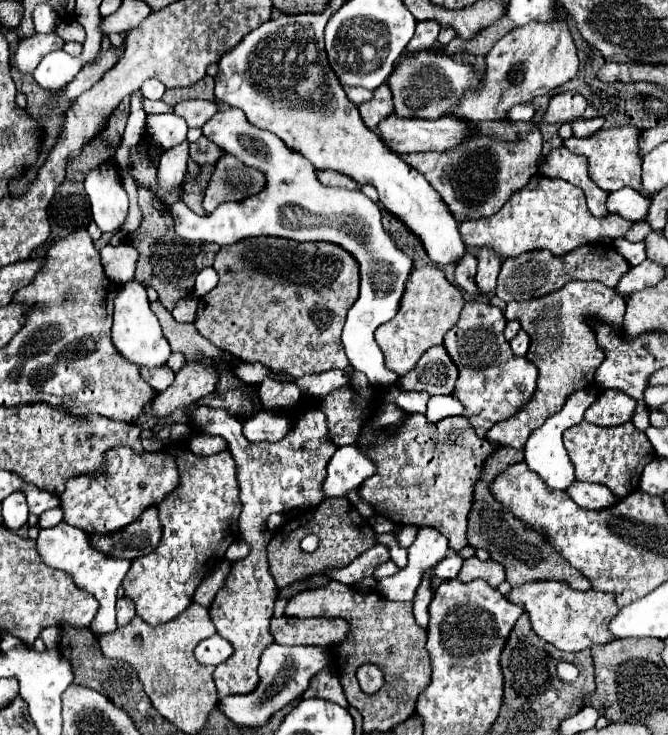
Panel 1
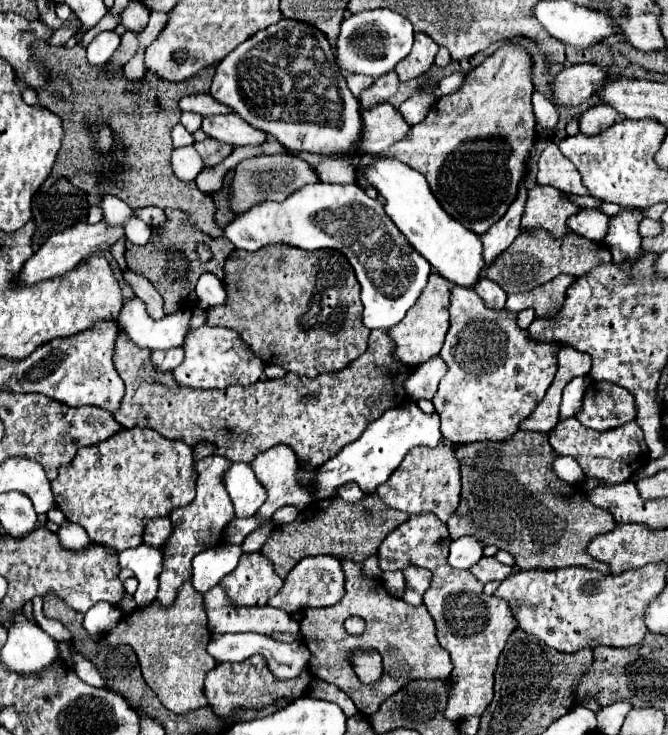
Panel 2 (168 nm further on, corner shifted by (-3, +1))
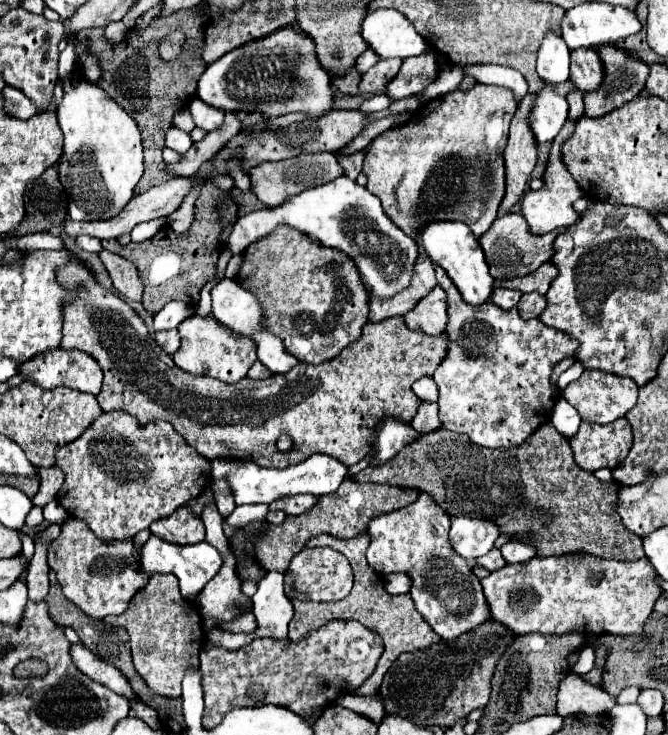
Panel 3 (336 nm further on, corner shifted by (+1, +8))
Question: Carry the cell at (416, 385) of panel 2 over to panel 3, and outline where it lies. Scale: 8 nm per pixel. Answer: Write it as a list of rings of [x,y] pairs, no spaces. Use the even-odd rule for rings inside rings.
[[[422,377],[422,379],[418,379],[418,381],[412,385],[412,389],[414,389],[414,393],[416,393],[422,401],[436,403],[438,389],[436,389],[436,383],[432,381],[432,377]]]

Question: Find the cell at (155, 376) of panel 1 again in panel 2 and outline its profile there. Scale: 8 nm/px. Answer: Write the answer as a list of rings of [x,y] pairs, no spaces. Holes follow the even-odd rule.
[[[172,348],[168,352],[152,352],[152,364],[160,372],[172,372],[184,358],[184,348]]]

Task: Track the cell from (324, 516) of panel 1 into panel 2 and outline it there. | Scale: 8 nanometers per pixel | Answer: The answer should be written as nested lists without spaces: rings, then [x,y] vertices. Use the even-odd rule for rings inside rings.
[[[370,494],[356,504],[348,504],[338,498],[318,500],[300,510],[298,518],[292,524],[276,526],[260,552],[268,560],[272,560],[274,570],[280,578],[286,578],[296,562],[312,554],[330,554],[338,560],[364,562],[368,556],[378,552],[378,546],[384,542],[384,538],[406,518],[408,514],[388,508],[376,494]]]

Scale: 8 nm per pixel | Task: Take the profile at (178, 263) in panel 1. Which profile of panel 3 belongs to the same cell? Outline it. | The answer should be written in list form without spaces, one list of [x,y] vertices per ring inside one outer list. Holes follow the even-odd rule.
[[[204,185],[204,189],[198,195],[196,201],[196,217],[194,223],[206,223],[206,239],[204,237],[194,237],[194,231],[190,231],[188,237],[178,237],[170,231],[170,227],[164,227],[160,233],[156,233],[152,239],[146,239],[142,243],[128,243],[120,245],[116,239],[106,239],[102,241],[102,247],[126,257],[130,263],[136,265],[140,279],[144,281],[144,293],[142,293],[142,307],[150,313],[156,315],[168,301],[180,299],[192,307],[198,305],[200,301],[200,289],[214,277],[216,273],[216,261],[222,251],[222,245],[218,241],[218,235],[222,231],[220,225],[220,213],[216,209],[220,207],[220,197],[230,199],[230,191],[222,191],[216,185]]]

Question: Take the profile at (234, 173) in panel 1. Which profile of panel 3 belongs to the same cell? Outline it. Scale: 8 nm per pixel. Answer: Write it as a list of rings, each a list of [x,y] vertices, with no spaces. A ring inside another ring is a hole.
[[[316,153],[316,155],[300,155],[300,157],[294,157],[288,161],[278,161],[278,163],[272,163],[272,161],[262,163],[252,169],[250,181],[252,181],[254,195],[262,203],[276,207],[276,205],[282,205],[288,197],[302,193],[302,189],[324,185],[324,183],[334,181],[336,177],[342,177],[342,175],[344,175],[344,169],[336,161],[334,153]]]

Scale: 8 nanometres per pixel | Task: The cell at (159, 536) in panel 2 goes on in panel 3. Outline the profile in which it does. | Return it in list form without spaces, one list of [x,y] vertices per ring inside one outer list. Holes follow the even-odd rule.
[[[180,507],[170,517],[152,523],[150,531],[152,535],[162,537],[164,541],[176,545],[194,545],[204,541],[206,537],[202,519],[196,513],[192,513],[188,507]]]

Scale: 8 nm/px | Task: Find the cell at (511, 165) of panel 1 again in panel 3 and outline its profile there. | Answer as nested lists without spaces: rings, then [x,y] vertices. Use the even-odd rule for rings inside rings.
[[[476,83],[468,93],[452,91],[444,97],[424,103],[418,111],[412,113],[408,123],[384,131],[370,143],[364,159],[368,191],[382,201],[384,213],[388,213],[388,217],[396,221],[396,227],[404,229],[412,241],[416,241],[416,229],[428,221],[460,221],[468,225],[478,239],[490,229],[504,199],[506,175],[502,153],[516,109],[518,103],[510,89],[482,83]]]

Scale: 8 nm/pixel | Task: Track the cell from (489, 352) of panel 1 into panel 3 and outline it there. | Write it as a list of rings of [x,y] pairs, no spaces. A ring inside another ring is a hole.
[[[438,265],[436,279],[438,285],[448,295],[448,327],[446,335],[450,341],[450,349],[446,359],[440,363],[440,367],[434,373],[434,381],[440,389],[438,407],[440,407],[440,419],[444,429],[464,433],[470,437],[472,443],[498,449],[498,447],[516,447],[526,441],[532,431],[536,431],[538,425],[544,425],[550,421],[554,399],[560,397],[560,391],[556,385],[552,385],[550,375],[556,363],[560,363],[564,357],[576,355],[576,341],[568,337],[566,333],[560,333],[552,327],[546,327],[540,319],[528,319],[524,321],[518,315],[518,309],[504,311],[494,303],[486,303],[480,307],[468,305],[460,293],[456,293],[456,285],[448,281],[448,275]]]

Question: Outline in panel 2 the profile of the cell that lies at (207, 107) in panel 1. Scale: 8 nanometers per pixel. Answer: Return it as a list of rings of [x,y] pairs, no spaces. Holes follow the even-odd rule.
[[[182,112],[180,122],[188,128],[188,132],[194,132],[194,130],[200,128],[200,124],[202,124],[202,116],[196,114],[196,112]]]

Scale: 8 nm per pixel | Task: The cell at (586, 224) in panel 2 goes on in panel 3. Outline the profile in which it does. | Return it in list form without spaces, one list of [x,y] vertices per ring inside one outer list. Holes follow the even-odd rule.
[[[568,121],[562,131],[556,135],[556,139],[552,141],[552,149],[550,149],[550,159],[548,159],[548,165],[546,165],[546,171],[544,171],[544,185],[542,189],[538,191],[528,191],[524,197],[522,197],[522,217],[528,221],[528,227],[532,233],[536,235],[544,235],[544,233],[550,233],[554,229],[560,229],[560,227],[568,227],[568,225],[574,225],[578,219],[580,219],[580,213],[576,213],[572,209],[574,201],[584,196],[584,191],[576,185],[574,177],[568,175],[568,169],[562,161],[562,145],[564,141],[574,133],[574,127],[576,127],[576,121]]]

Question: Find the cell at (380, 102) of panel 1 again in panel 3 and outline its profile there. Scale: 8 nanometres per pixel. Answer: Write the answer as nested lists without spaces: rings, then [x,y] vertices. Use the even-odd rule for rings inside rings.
[[[402,59],[378,61],[372,69],[368,69],[368,73],[362,75],[360,91],[362,93],[384,93],[386,85],[396,77],[400,65],[402,65]]]

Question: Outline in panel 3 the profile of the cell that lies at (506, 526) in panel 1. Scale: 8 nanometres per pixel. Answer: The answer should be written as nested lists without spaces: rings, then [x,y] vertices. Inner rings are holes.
[[[550,423],[540,425],[532,437],[528,437],[528,441],[512,449],[484,449],[472,443],[466,435],[438,429],[418,437],[412,441],[412,445],[406,445],[398,457],[388,461],[388,465],[370,465],[352,479],[358,483],[384,483],[394,487],[404,485],[426,491],[442,509],[452,513],[452,517],[484,517],[498,523],[502,533],[534,531],[534,539],[524,539],[524,543],[536,547],[538,557],[566,553],[590,553],[616,561],[636,561],[644,557],[642,539],[634,533],[628,533],[620,521],[620,515],[616,513],[616,489],[620,489],[620,485],[616,481],[598,481],[592,473],[580,469],[572,457],[570,443]]]

